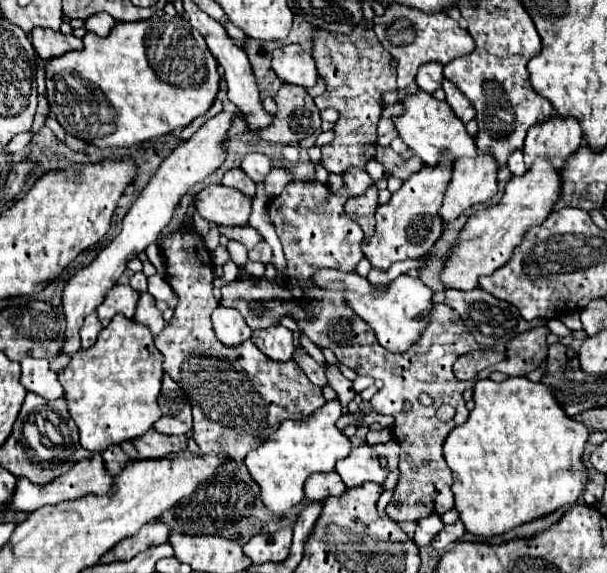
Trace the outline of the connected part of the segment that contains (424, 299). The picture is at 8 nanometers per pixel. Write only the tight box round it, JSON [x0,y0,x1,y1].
[343,275,431,353]

